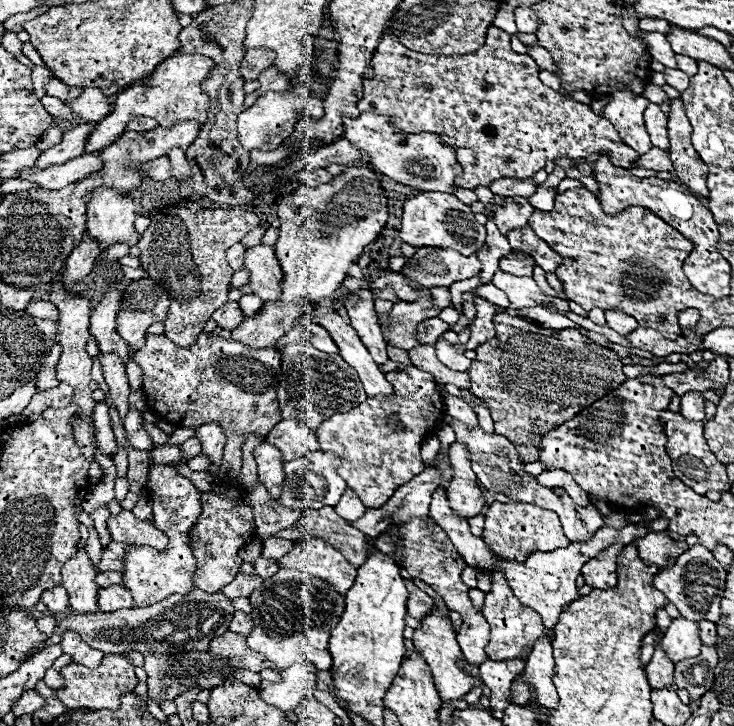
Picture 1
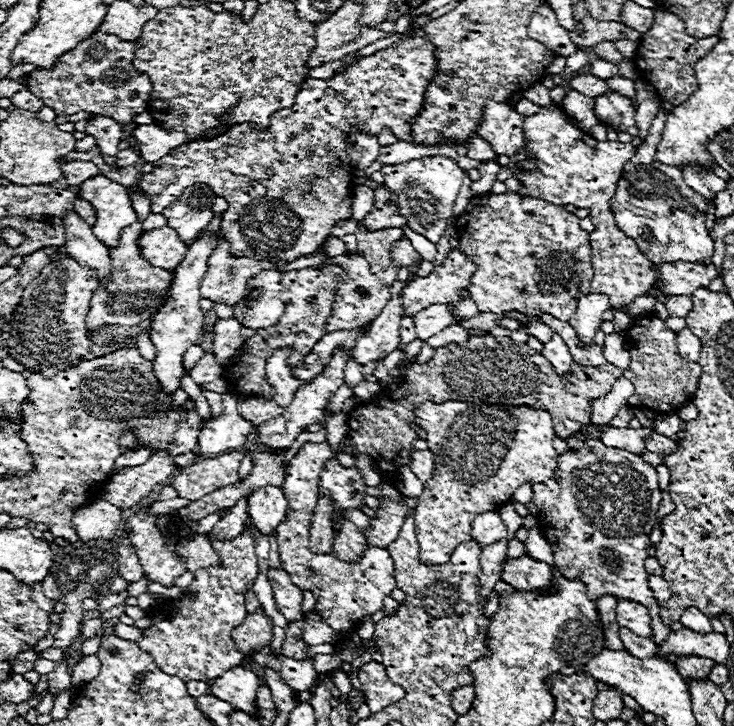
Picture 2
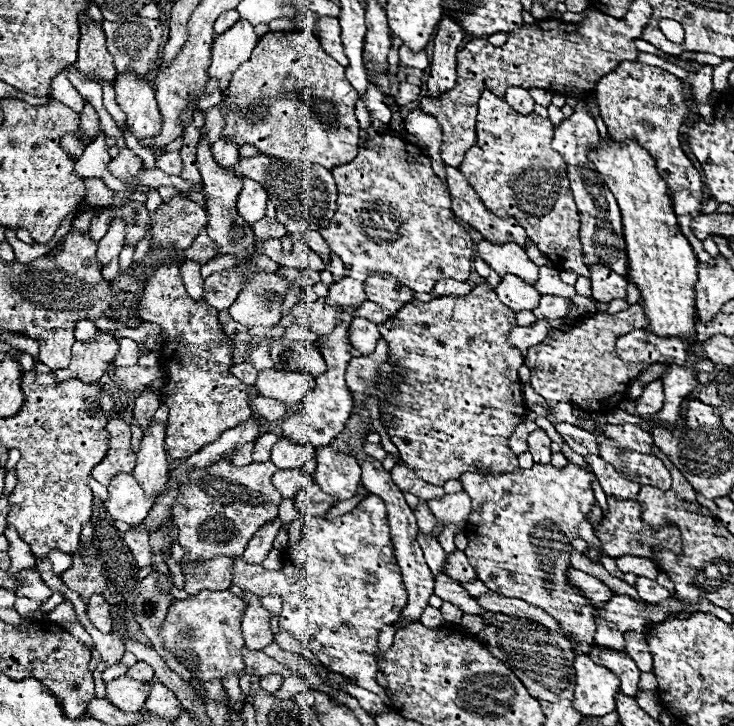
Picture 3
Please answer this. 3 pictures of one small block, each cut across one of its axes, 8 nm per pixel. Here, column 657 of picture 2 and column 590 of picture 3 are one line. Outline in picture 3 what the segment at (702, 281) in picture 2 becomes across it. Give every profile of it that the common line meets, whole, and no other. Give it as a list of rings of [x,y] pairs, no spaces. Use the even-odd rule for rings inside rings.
[[[594,264],[590,266],[592,272],[592,298],[598,302],[610,302],[618,298],[626,298],[628,280],[606,266]]]

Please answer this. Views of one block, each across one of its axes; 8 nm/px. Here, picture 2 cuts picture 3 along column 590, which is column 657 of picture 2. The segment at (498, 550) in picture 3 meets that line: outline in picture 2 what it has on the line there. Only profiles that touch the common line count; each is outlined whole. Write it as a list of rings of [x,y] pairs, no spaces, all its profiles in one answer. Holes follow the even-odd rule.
[[[586,440],[582,448],[568,450],[556,458],[558,466],[550,480],[542,484],[534,484],[534,504],[540,510],[540,532],[550,542],[554,550],[556,566],[568,576],[580,576],[586,584],[586,594],[592,600],[612,594],[624,600],[638,600],[650,608],[652,616],[652,632],[654,642],[660,646],[662,640],[672,632],[670,626],[662,624],[658,616],[658,602],[652,598],[652,590],[648,588],[648,572],[644,568],[644,560],[648,558],[648,544],[650,544],[650,530],[656,522],[656,510],[662,502],[658,490],[658,472],[648,466],[642,458],[632,456],[618,448],[608,448],[600,440]]]

